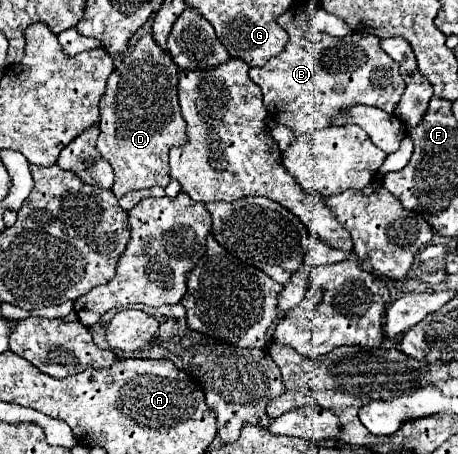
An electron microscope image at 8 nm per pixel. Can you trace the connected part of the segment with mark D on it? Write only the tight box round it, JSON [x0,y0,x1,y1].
[98,34,186,198]

